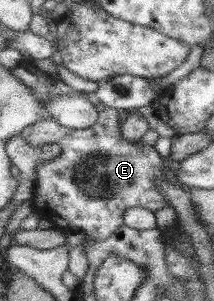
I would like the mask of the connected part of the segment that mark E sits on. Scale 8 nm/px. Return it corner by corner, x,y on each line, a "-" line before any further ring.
95,92
82,93
100,112
98,123
87,129
73,129
45,119
26,127
22,136
35,147
49,143
63,146
60,156
39,164
39,185
34,208
42,218
63,231
83,231
96,240
106,240
119,226
128,207
143,207
156,212
169,207
159,190
159,181
177,179
170,159
166,159
154,146
145,146
140,139
129,141
121,135
121,111
99,101

